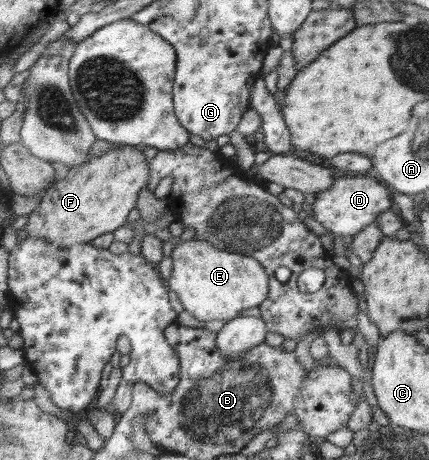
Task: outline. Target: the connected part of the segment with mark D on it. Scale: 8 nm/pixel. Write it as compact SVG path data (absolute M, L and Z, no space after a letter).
M365 174L334 178L330 187L315 193L311 209L314 214L311 220L320 230L341 237L359 234L364 226L374 224L382 211L396 210L383 183Z

